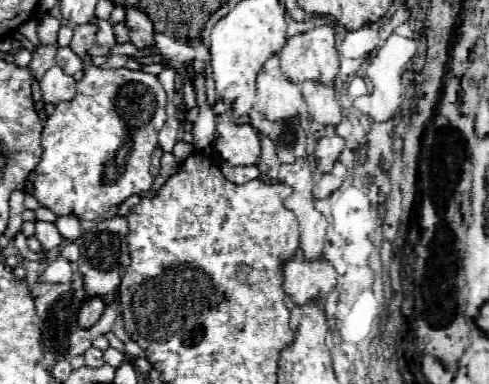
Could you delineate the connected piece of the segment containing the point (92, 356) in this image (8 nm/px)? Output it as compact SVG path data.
M94 346L84 352L84 358L86 358L86 366L90 366L90 368L100 368L100 366L104 364L104 360L102 360L102 350L98 350L98 348L94 348Z

